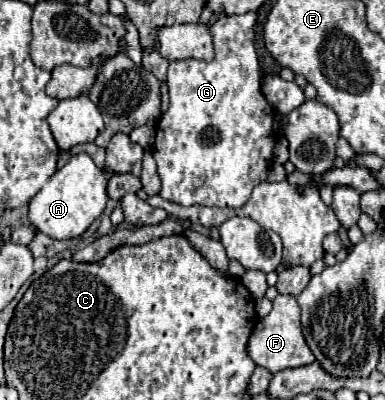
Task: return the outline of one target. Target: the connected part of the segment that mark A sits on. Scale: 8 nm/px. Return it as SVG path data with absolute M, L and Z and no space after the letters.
M80 153L74 155L64 167L60 167L46 185L30 199L28 203L28 219L30 225L52 237L52 239L74 239L80 237L104 211L108 201L106 195L106 177L102 169L98 169L90 155Z

